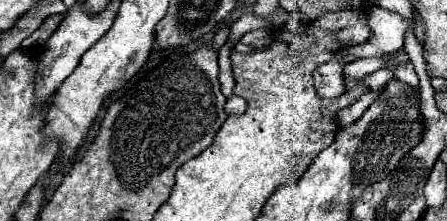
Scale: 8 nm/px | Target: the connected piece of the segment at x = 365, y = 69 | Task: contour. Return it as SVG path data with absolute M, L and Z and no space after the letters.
M364 58L364 60L356 60L354 64L348 64L344 68L344 74L360 78L360 76L372 74L374 70L384 68L384 66L388 66L388 58Z

